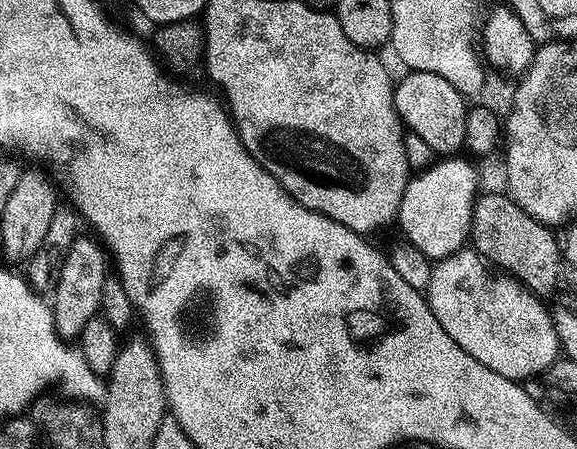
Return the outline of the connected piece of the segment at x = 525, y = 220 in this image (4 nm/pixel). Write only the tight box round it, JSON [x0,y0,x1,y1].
[471,193,560,296]

